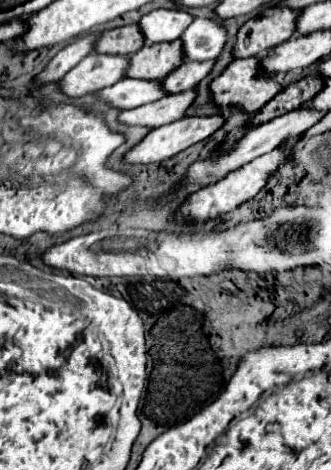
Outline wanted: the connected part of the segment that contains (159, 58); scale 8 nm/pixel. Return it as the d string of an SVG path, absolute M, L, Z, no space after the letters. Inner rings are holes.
M179 41L145 45L135 55L131 55L125 77L161 81L167 73L171 73L181 63L183 63L183 51Z

